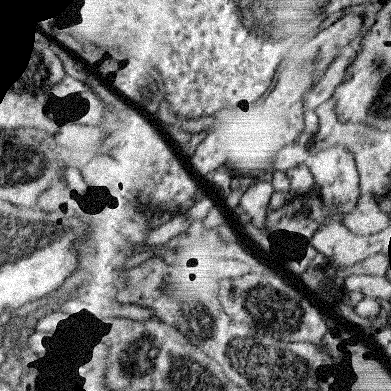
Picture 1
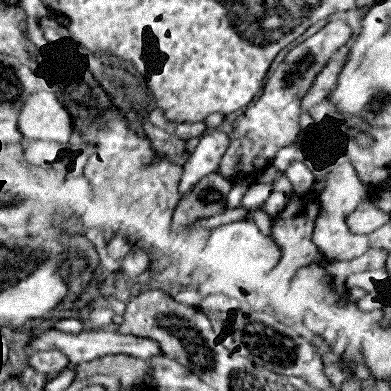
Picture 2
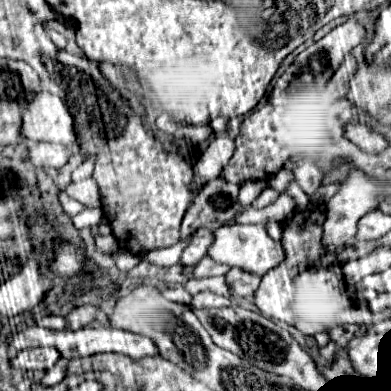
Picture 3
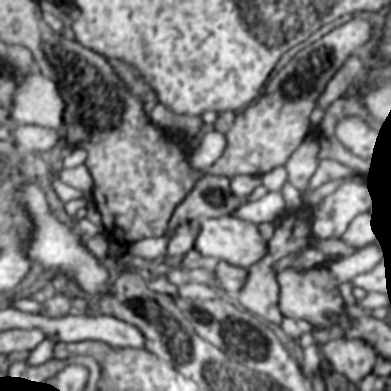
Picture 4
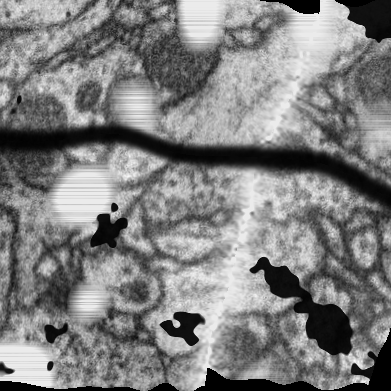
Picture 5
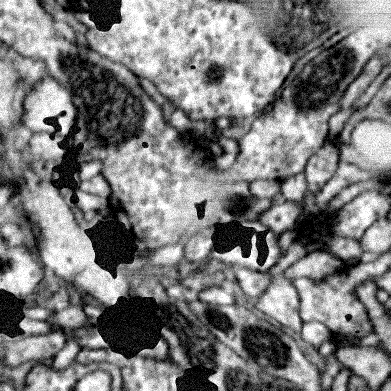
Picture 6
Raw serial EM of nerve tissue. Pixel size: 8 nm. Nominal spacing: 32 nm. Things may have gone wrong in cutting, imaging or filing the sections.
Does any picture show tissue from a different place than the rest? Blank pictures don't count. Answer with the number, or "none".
5

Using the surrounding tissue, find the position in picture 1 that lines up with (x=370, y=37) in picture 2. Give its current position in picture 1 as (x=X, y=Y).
(x=386, y=30)

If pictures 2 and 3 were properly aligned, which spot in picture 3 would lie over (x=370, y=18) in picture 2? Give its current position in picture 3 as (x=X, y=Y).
(x=379, y=21)

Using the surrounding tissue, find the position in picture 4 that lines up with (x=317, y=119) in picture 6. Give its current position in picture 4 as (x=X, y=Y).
(x=299, y=114)

